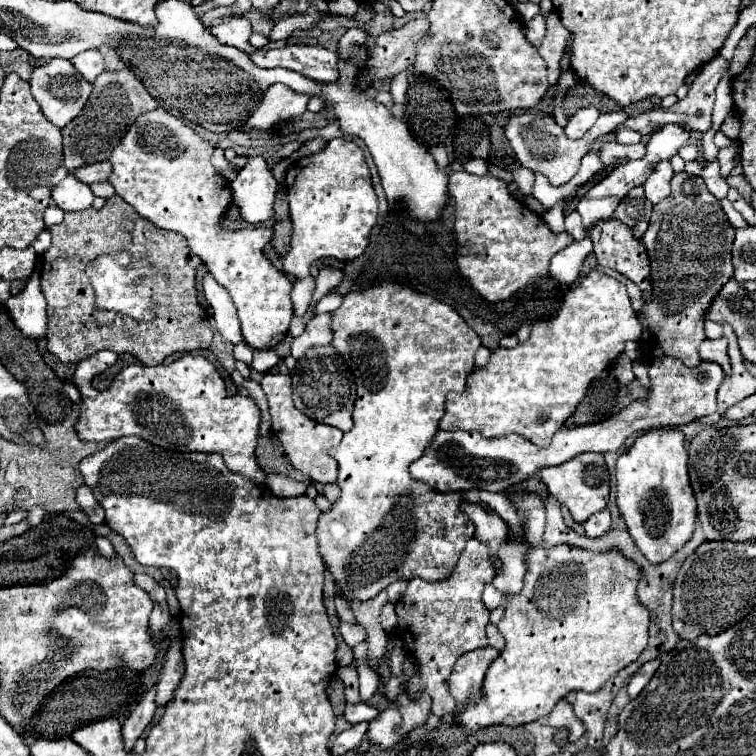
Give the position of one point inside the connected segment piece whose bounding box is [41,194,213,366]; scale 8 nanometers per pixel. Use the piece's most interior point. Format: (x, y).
(75, 328)

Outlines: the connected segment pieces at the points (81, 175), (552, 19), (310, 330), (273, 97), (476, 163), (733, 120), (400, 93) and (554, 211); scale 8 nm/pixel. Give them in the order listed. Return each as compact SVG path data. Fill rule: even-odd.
M97 162L97 164L89 164L83 166L81 170L75 170L73 176L85 184L93 184L93 182L103 182L109 180L111 174L111 164L109 162Z
M551 14L547 18L547 34L539 46L539 54L547 60L549 70L549 84L553 86L561 74L561 58L569 42L569 30L561 24L559 14Z
M317 314L309 326L305 328L305 332L297 338L293 338L291 344L291 356L293 358L301 358L305 354L307 348L311 346L325 346L331 344L333 336L331 336L331 326L329 326L331 316L329 314Z
M273 84L267 88L261 106L255 110L249 122L241 128L241 132L249 132L251 128L267 130L273 124L277 124L279 120L299 116L307 110L309 98L311 98L309 94L295 92L285 84Z
M471 158L464 164L464 170L476 176L484 176L488 173L487 160L478 160L478 158Z
M729 114L721 126L721 130L731 138L737 140L739 138L739 130L741 130L741 118L737 114Z
M401 72L401 74L397 74L397 76L391 78L391 88L389 88L389 92L391 92L391 96L393 96L393 100L395 100L397 104L403 104L403 102L405 102L407 86L409 86L409 76L407 76L407 72Z
M559 202L555 208L549 208L545 214L543 214L543 220L547 222L547 226L553 230L553 232L563 232L563 202Z

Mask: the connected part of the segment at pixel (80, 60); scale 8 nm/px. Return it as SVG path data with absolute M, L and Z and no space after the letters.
M87 50L75 58L71 58L73 66L77 68L77 72L87 78L87 82L93 82L101 72L103 72L103 56L99 54L99 50Z

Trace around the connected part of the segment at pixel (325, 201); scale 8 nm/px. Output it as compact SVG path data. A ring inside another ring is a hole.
M333 138L311 158L299 158L287 170L287 192L293 240L289 254L283 258L283 270L289 276L295 276L291 298L295 316L303 316L309 306L309 290L316 287L316 281L310 275L311 264L323 258L349 262L363 254L377 220L377 196L363 150L347 138Z

